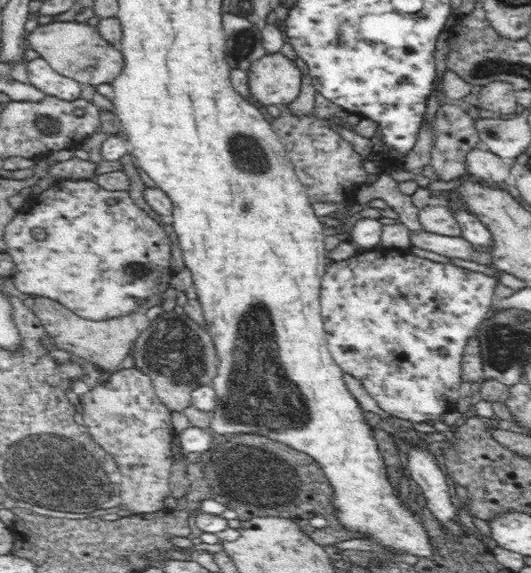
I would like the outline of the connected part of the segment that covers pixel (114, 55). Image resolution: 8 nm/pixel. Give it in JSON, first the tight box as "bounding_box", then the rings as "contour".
{"bounding_box":[29,21,124,84],"contour":[[[55,21],[36,27],[29,33],[31,51],[35,50],[48,64],[60,74],[81,84],[111,83],[124,68],[124,57],[118,46],[110,44],[95,26],[74,21]]]}

